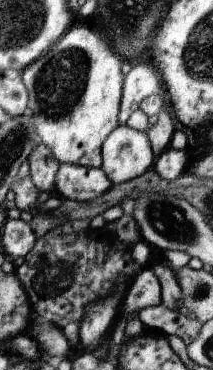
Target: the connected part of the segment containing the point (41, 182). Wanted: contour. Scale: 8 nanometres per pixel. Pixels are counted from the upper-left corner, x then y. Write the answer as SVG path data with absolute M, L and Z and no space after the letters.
M42 143L33 150L28 159L30 163L30 175L32 182L41 192L55 194L55 178L59 171L60 163Z

